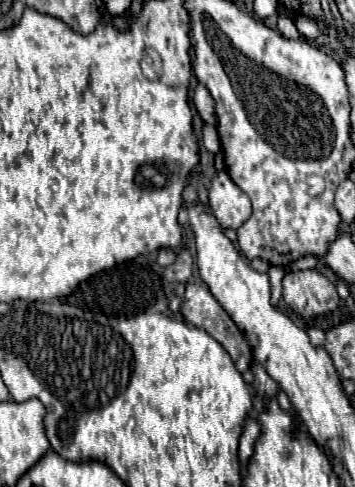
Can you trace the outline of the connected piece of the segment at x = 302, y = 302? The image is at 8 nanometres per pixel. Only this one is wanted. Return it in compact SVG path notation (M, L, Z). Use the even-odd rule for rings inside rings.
M319 270L287 272L283 278L283 300L303 318L327 314L339 306L335 284Z

